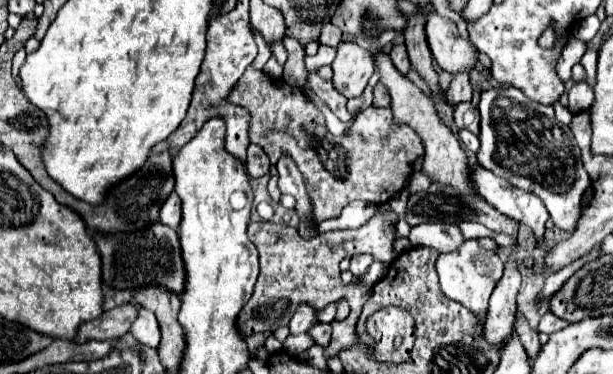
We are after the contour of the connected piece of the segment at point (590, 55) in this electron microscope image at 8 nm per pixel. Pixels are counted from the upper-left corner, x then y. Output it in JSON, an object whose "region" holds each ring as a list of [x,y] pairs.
{"region":[[[587,50],[587,52],[583,54],[583,58],[581,58],[581,64],[583,64],[585,72],[587,72],[587,80],[589,80],[589,84],[593,86],[593,82],[595,82],[595,78],[597,78],[597,72],[595,72],[597,50]]]}

